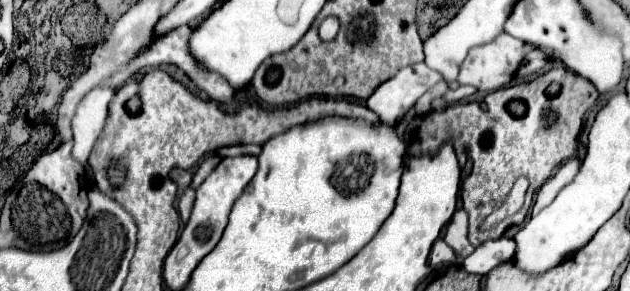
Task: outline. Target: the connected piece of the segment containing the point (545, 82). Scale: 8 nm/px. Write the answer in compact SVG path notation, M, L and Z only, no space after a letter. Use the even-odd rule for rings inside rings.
M552 68L532 82L500 88L498 92L488 94L484 100L486 108L480 108L476 102L452 104L446 112L430 112L416 118L414 132L418 142L410 142L408 150L434 154L442 140L452 134L450 138L454 140L458 160L472 162L472 172L462 184L462 202L464 210L470 214L468 240L472 246L480 246L486 240L500 238L506 228L524 222L526 212L532 204L532 194L550 178L556 166L574 156L580 124L586 110L596 102L596 98L598 92L594 90L592 82L566 68ZM546 112L554 114L554 122L550 122L550 126L546 126ZM520 176L526 176L530 180L526 204L518 214L506 218L506 222L480 232L480 222L502 206L508 192L512 190L512 184Z

